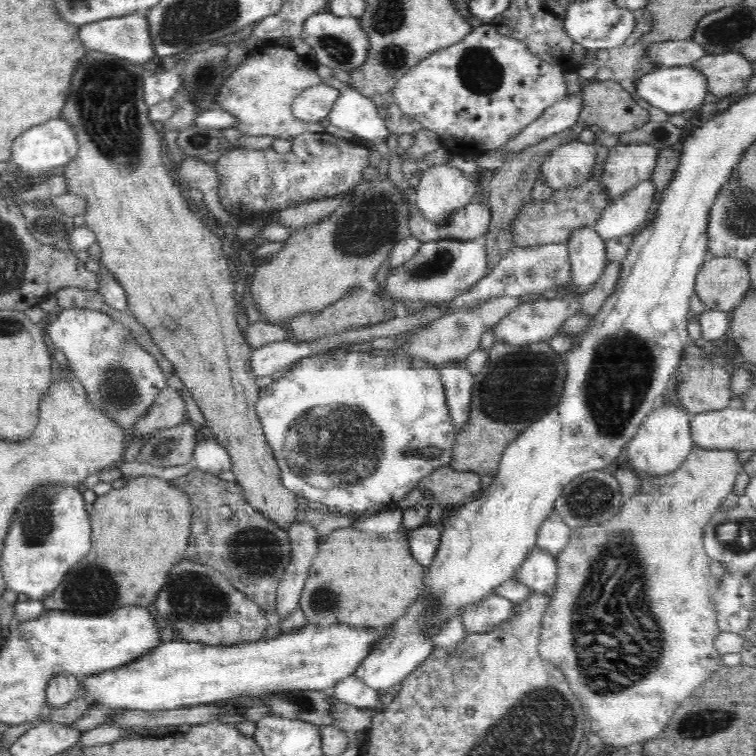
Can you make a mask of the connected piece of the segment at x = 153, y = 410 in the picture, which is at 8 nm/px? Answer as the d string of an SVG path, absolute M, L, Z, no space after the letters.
M166 385L148 412L138 418L138 422L128 431L128 439L133 436L152 436L154 432L178 426L186 422L186 414L186 402L182 394L175 387Z

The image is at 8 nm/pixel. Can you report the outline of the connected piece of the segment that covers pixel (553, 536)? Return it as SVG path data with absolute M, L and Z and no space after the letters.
M553 511L538 529L537 547L556 555L570 542L571 528Z

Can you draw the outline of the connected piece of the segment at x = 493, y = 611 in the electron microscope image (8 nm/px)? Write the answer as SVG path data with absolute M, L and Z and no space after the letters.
M496 593L470 604L460 613L465 629L469 633L488 633L502 622L519 612L518 602L512 602Z

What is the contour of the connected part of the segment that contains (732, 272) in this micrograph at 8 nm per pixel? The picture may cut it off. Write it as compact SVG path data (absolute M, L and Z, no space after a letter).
M734 257L704 262L695 280L696 295L710 310L734 310L751 288L747 263Z

